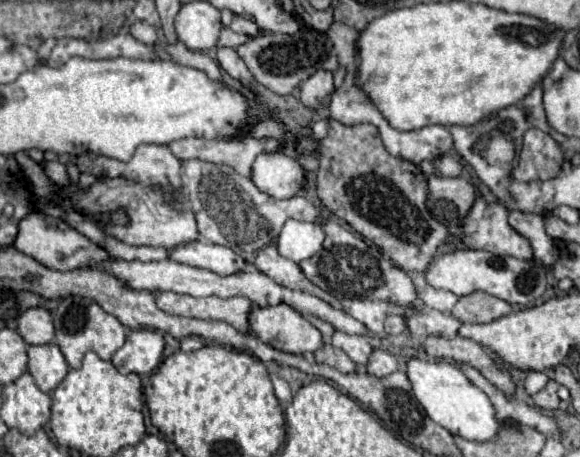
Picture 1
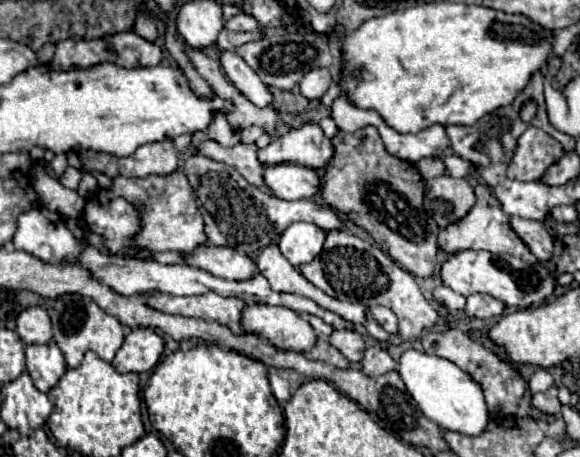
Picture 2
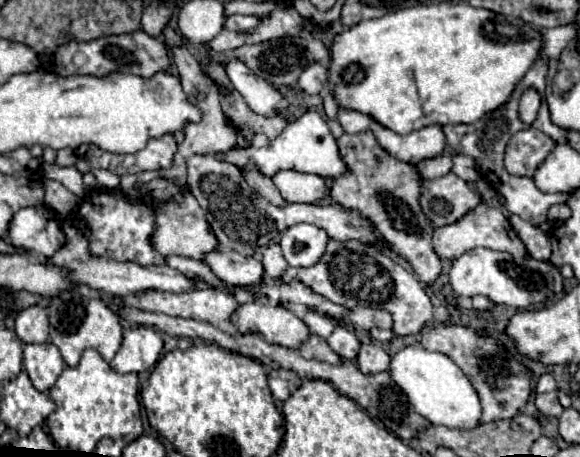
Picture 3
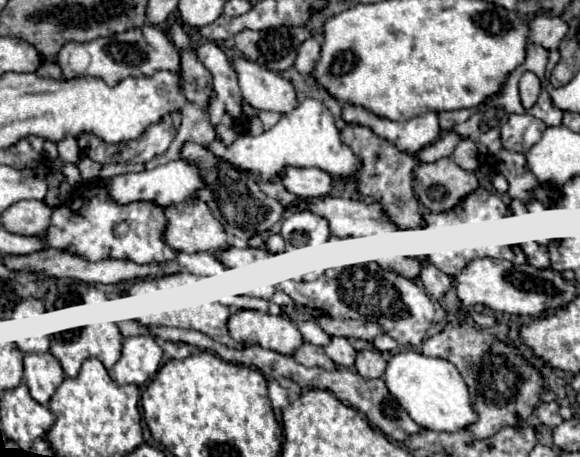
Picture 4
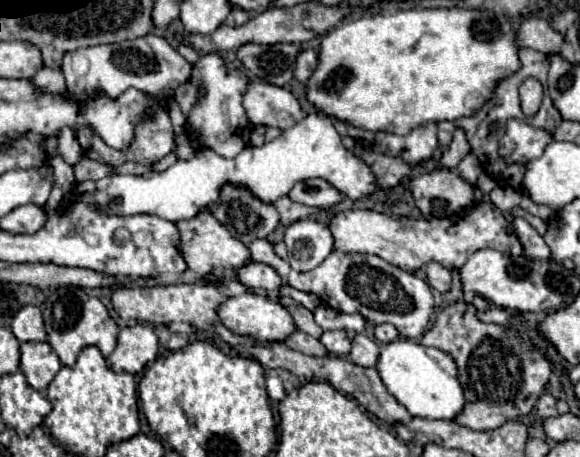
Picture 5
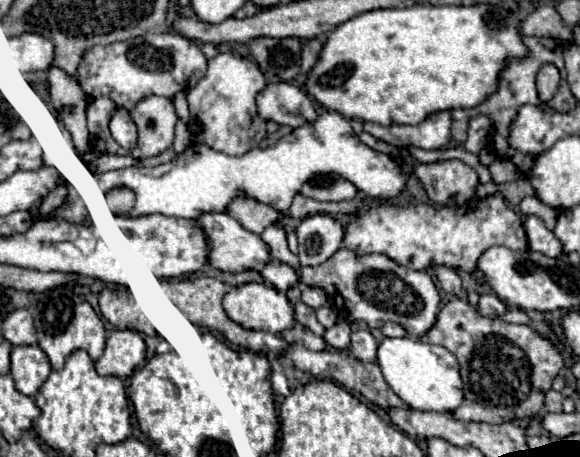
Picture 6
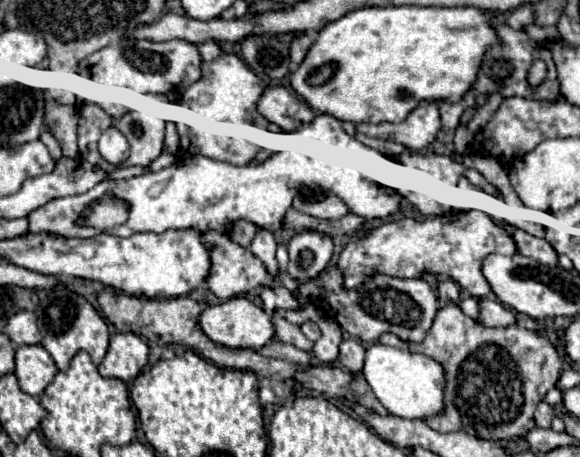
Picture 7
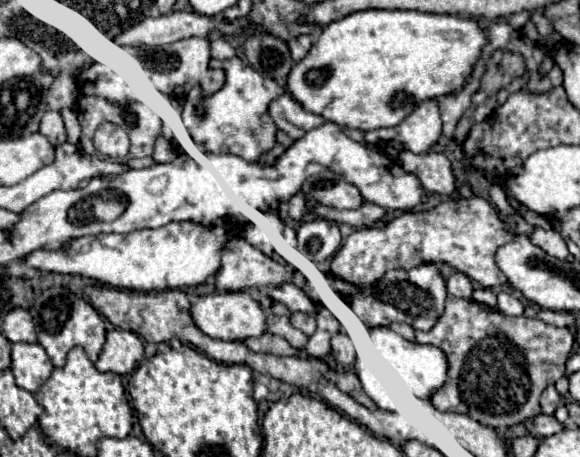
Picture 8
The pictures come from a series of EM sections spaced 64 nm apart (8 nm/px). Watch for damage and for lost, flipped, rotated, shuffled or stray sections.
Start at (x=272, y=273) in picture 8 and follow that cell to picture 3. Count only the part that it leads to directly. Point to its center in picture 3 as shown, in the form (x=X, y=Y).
(x=182, y=230)

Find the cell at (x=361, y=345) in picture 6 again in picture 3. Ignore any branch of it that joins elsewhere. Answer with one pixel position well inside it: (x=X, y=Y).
(x=372, y=359)

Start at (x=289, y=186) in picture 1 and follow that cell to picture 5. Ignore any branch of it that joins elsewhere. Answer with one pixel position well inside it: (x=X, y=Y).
(x=314, y=192)

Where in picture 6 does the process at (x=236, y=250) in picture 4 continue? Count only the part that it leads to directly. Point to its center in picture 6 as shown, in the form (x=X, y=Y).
(x=281, y=275)

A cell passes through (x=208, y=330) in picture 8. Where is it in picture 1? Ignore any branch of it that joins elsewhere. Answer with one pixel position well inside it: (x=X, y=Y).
(x=280, y=327)

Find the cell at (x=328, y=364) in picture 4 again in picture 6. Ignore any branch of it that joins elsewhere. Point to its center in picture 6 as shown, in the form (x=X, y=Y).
(x=297, y=335)

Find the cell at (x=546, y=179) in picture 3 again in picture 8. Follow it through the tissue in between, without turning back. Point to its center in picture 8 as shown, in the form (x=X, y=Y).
(x=553, y=181)

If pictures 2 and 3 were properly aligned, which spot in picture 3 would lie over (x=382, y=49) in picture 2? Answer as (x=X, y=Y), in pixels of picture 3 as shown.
(x=382, y=49)

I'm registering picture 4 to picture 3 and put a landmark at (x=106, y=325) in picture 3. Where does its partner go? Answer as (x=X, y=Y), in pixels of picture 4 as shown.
(x=107, y=335)

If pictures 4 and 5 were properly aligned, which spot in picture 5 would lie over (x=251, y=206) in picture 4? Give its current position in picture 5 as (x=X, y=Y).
(x=252, y=216)

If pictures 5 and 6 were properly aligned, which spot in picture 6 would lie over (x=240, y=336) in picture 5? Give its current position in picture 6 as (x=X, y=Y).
(x=250, y=330)

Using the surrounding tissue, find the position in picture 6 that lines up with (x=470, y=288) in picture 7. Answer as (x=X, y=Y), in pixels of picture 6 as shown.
(x=476, y=283)

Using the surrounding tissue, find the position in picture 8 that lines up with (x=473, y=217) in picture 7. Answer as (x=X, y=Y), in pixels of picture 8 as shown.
(x=481, y=206)

